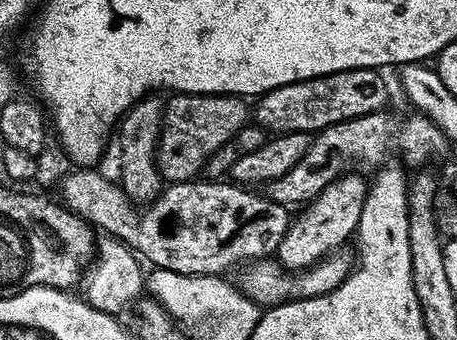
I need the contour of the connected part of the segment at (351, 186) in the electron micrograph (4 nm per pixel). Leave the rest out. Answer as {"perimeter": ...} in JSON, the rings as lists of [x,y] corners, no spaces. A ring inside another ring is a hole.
{"perimeter":[[[357,172],[344,174],[342,178],[336,178],[319,196],[315,196],[300,211],[301,214],[290,221],[283,240],[279,240],[275,258],[287,270],[307,270],[321,258],[332,254],[334,250],[340,250],[346,245],[345,241],[352,239],[357,233],[359,216],[363,212],[365,197],[369,194],[370,183],[360,178]]]}

